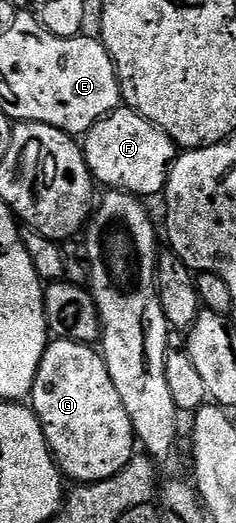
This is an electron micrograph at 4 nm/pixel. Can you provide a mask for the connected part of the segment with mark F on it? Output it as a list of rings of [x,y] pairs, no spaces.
[[[128,106],[116,108],[114,112],[108,112],[103,119],[95,122],[95,126],[91,126],[89,131],[84,133],[83,151],[89,172],[98,185],[106,184],[104,186],[106,189],[114,192],[128,192],[129,195],[138,198],[160,197],[164,193],[169,171],[173,169],[173,161],[179,155],[178,145],[173,143],[162,128],[152,124],[150,120],[143,118]]]

